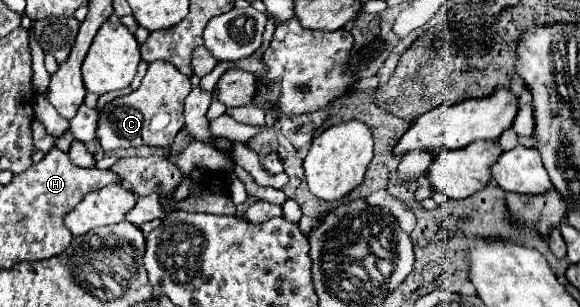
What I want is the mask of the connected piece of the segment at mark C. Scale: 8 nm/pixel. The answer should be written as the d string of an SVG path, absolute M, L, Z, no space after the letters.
M152 62L138 90L128 96L114 98L98 112L96 140L104 152L116 148L138 148L138 146L162 146L170 148L176 134L184 126L184 98L190 92L190 78L168 62Z

